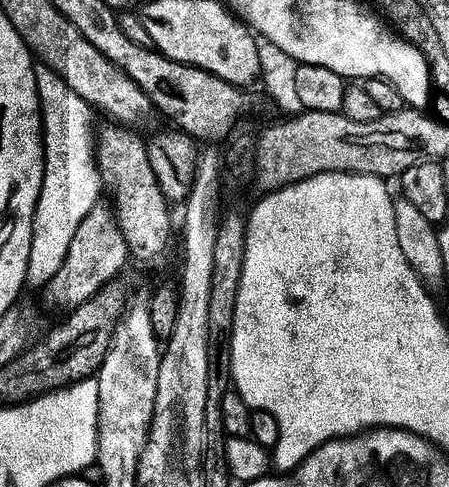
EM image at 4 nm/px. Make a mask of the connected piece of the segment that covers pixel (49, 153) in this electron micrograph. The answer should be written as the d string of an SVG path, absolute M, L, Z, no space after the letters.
M44 67L37 72L36 82L40 88L40 100L42 102L42 128L44 130L44 182L42 183L42 193L38 199L38 207L34 215L34 239L30 243L30 267L28 268L28 285L36 288L36 291L43 290L45 285L50 283L50 279L54 279L54 275L58 275L58 271L62 271L62 263L66 263L66 255L70 255L70 243L74 239L74 235L78 235L78 227L82 223L82 219L86 219L86 215L90 215L90 211L97 205L96 197L102 190L102 182L99 167L97 165L97 142L94 140L94 131L92 135L92 113L93 110L82 98L74 93L67 84L59 77L58 74L52 72L49 68Z

